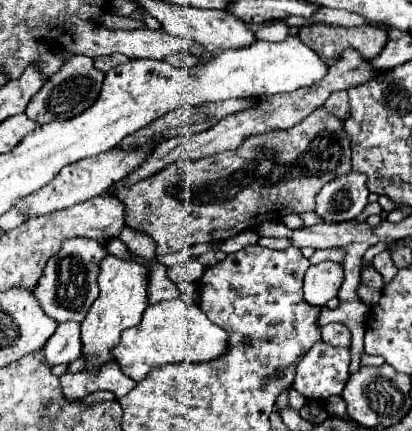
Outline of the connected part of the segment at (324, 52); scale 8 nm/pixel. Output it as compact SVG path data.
M308 24L302 26L298 38L310 46L326 64L336 62L342 50L354 48L362 52L368 60L376 58L386 46L386 30L376 26L360 26L360 28L342 28L342 26L326 26L326 24Z

